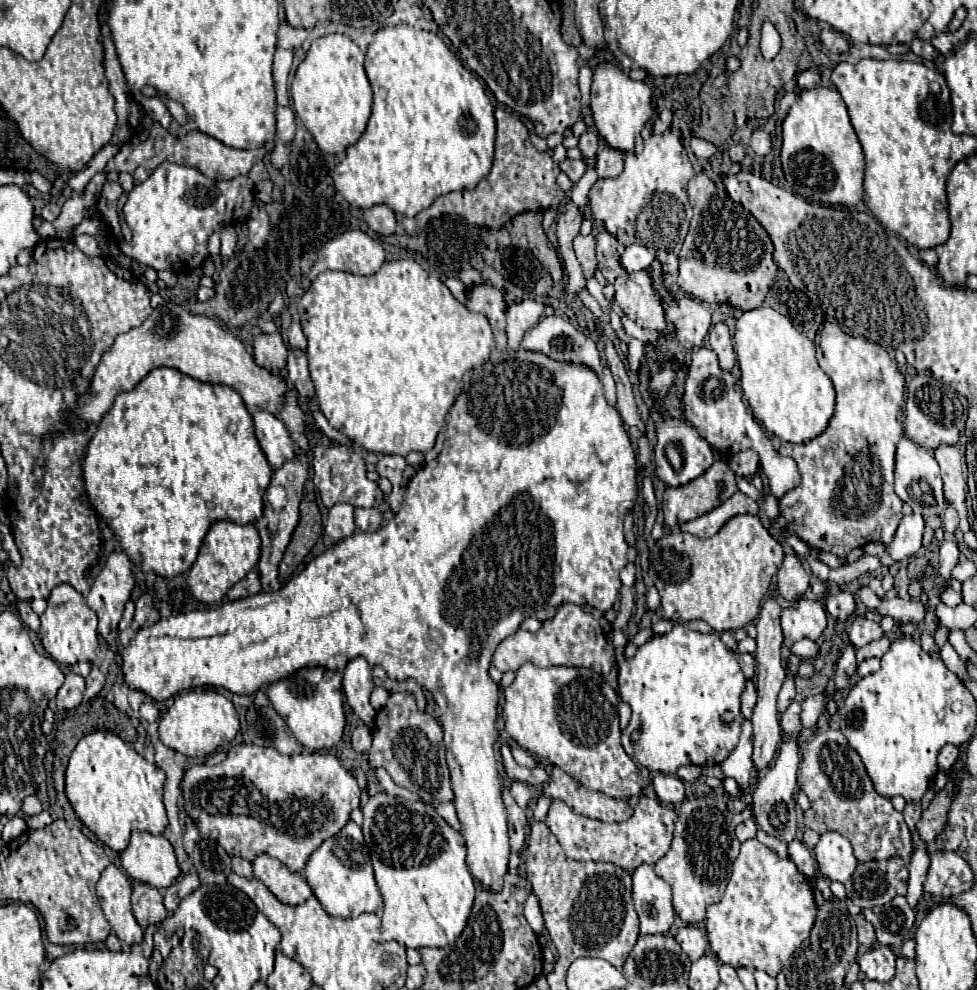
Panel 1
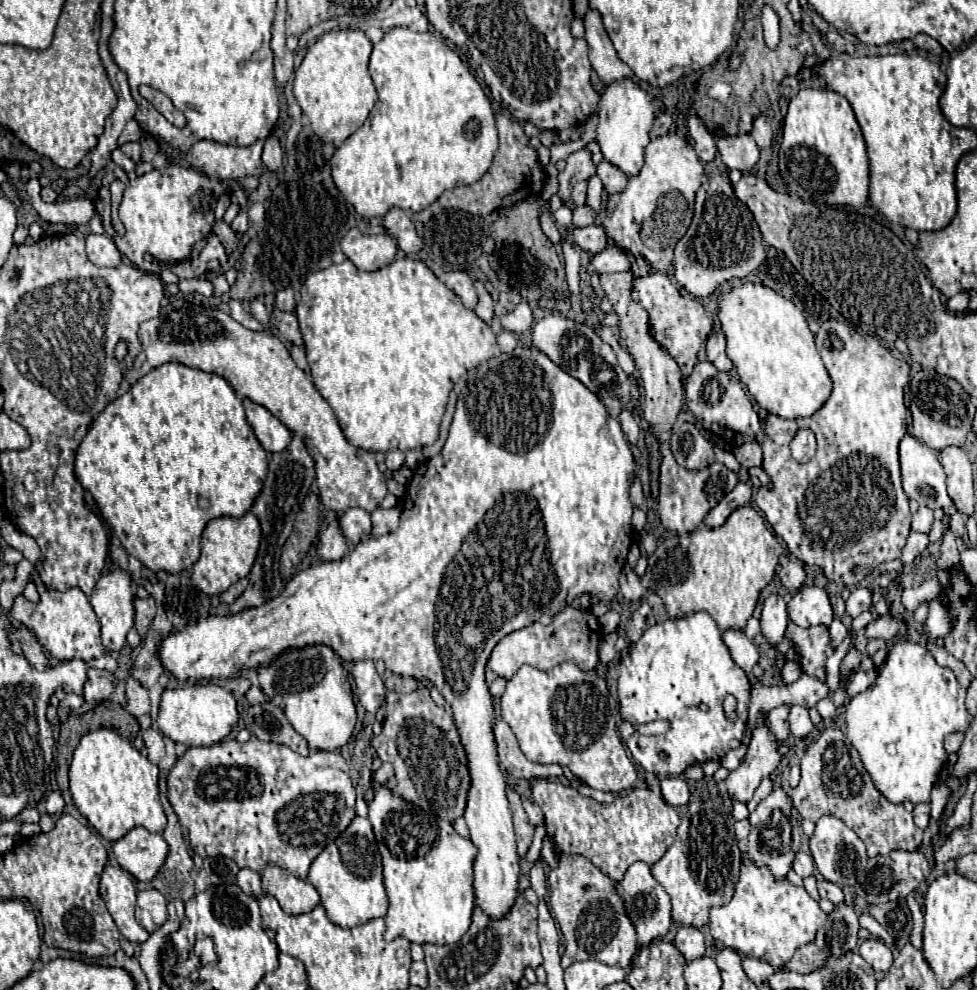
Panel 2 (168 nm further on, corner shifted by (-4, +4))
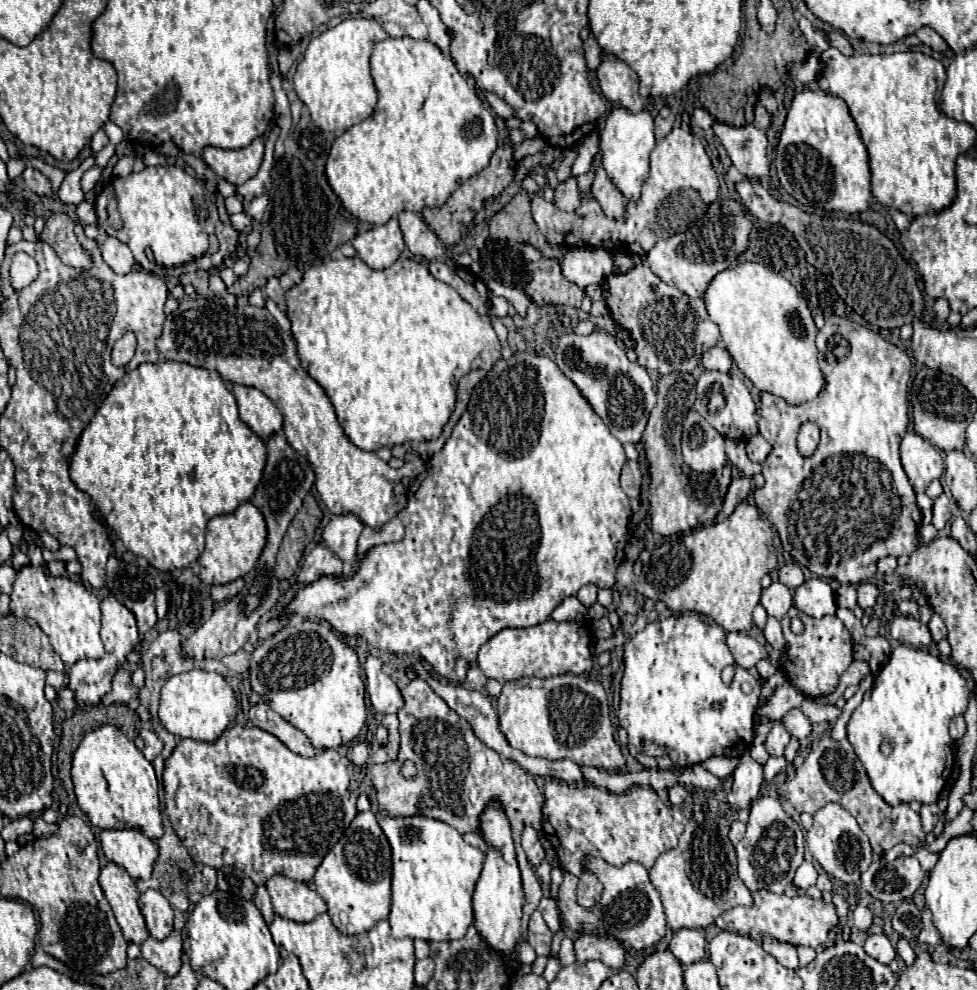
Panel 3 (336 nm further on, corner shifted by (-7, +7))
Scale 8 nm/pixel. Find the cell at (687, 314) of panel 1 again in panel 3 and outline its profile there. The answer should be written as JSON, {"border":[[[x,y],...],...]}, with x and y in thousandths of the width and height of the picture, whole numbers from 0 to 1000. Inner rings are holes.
{"border":[[[661,267],[649,269],[641,277],[622,279],[616,287],[616,299],[631,329],[645,335],[645,339],[649,335],[653,368],[657,368],[661,374],[669,374],[673,378],[708,376],[714,370],[719,356],[737,345],[737,333],[731,325],[727,325],[719,303],[702,303],[694,291],[673,283],[673,279],[669,279]],[[696,301],[700,303],[694,305]],[[690,329],[694,333],[690,333]]]}

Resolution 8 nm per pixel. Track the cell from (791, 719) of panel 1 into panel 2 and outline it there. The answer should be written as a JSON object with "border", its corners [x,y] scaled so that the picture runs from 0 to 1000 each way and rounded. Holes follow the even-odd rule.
{"border":[[[812,712],[810,718],[808,718],[808,732],[810,732],[810,740],[818,746],[826,744],[832,736],[832,730],[828,726],[828,720],[824,714],[818,714],[818,712]]]}

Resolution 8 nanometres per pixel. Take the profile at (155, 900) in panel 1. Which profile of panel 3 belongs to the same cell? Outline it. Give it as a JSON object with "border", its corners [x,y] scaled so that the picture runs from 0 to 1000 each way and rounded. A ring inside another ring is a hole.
{"border":[[[149,899],[143,909],[143,919],[149,927],[151,941],[158,949],[168,949],[178,939],[178,919],[162,899]]]}

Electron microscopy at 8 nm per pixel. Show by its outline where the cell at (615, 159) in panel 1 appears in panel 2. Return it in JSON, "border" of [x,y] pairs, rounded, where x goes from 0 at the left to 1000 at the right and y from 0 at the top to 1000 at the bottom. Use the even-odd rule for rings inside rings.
{"border":[[[615,163],[611,167],[611,177],[613,177],[613,181],[617,183],[617,187],[623,195],[638,193],[638,189],[642,187],[642,177],[623,163]]]}

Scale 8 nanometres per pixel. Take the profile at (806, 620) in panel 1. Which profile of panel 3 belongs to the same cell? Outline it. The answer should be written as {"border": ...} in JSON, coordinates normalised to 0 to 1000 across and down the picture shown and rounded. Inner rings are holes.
{"border":[[[829,584],[815,594],[813,612],[827,622],[841,624],[845,620],[856,620],[856,602],[845,586]]]}

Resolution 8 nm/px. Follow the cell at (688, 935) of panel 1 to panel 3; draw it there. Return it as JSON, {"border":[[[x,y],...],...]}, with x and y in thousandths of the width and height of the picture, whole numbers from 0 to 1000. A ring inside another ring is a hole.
{"border":[[[694,939],[686,952],[686,962],[696,970],[698,976],[706,976],[710,972],[721,970],[723,966],[723,949],[716,939]]]}

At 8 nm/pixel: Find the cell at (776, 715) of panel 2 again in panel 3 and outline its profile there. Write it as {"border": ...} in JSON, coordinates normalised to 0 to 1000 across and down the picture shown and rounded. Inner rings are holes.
{"border":[[[794,729],[792,735],[788,737],[782,754],[784,754],[788,764],[800,764],[802,756],[807,754],[807,749],[809,749],[809,743],[805,743],[805,737],[800,735],[800,729]]]}

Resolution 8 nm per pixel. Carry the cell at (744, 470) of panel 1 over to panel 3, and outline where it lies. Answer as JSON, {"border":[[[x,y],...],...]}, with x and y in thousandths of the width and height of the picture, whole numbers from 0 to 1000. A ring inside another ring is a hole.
{"border":[[[778,438],[770,440],[766,446],[764,446],[764,457],[766,457],[766,463],[770,467],[782,467],[784,461],[788,459],[790,451],[786,448],[786,444],[782,444]]]}

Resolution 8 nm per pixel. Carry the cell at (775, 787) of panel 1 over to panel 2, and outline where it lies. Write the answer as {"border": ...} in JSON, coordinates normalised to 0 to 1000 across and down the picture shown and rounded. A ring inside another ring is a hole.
{"border":[[[793,793],[791,799],[787,801],[785,807],[781,807],[775,817],[767,823],[769,829],[769,843],[765,845],[765,858],[763,864],[773,868],[773,872],[781,872],[789,878],[789,882],[793,884],[793,888],[801,888],[806,884],[806,880],[810,878],[812,866],[820,856],[820,837],[818,843],[812,843],[812,835],[810,835],[810,807],[806,803],[806,799],[799,793]]]}

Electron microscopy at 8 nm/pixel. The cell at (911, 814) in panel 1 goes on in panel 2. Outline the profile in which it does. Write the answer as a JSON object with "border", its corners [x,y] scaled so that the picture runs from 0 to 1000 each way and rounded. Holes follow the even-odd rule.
{"border":[[[941,811],[934,817],[934,825],[937,825],[937,833],[947,837],[951,833],[951,811]]]}

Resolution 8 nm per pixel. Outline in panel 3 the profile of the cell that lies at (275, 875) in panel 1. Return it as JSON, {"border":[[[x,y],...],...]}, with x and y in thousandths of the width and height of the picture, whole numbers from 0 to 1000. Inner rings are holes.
{"border":[[[278,885],[272,891],[280,921],[293,929],[317,931],[334,921],[334,911],[315,893],[297,889],[293,885]]]}

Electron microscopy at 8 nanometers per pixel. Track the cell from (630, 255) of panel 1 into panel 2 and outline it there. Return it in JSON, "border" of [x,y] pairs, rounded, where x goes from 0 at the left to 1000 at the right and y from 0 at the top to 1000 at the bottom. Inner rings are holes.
{"border":[[[621,249],[613,258],[607,258],[603,274],[605,276],[627,276],[627,274],[646,274],[650,258],[638,254],[636,249]]]}

